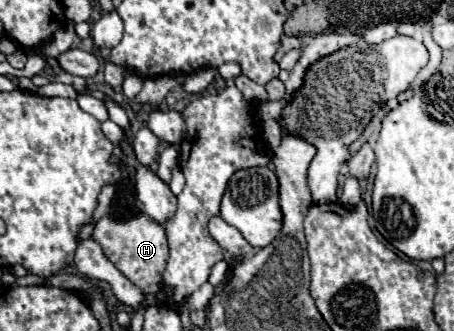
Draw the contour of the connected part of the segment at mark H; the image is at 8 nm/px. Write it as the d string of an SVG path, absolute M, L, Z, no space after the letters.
M143 214L131 220L113 220L111 216L105 216L95 224L91 238L101 246L107 260L113 262L115 268L121 270L139 290L143 290L145 294L153 294L159 290L169 258L169 246L163 226Z

